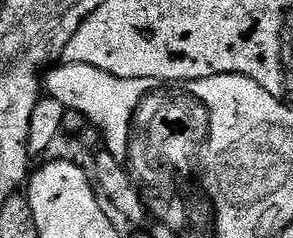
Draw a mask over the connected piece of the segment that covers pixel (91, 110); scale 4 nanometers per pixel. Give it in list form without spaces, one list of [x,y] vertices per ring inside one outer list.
[[[78,62],[54,65],[43,78],[44,93],[48,97],[50,94],[66,111],[81,112],[89,124],[97,125],[105,133],[104,149],[111,156],[120,160],[130,157],[129,124],[131,116],[138,113],[140,102],[145,102],[145,94],[149,94],[149,90],[153,90],[153,86],[161,86],[161,81],[158,78],[116,78],[99,68],[91,68],[91,64],[79,64]]]

